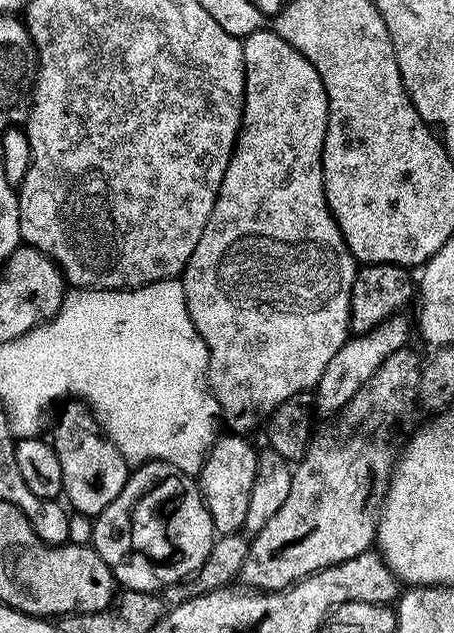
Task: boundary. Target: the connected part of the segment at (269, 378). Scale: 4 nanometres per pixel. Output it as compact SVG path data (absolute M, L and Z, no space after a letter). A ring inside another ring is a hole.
M263 28L248 35L242 42L242 63L246 69L246 83L242 93L242 125L238 127L234 151L230 153L224 180L220 184L218 195L212 204L212 212L208 216L208 224L180 275L188 316L208 348L210 390L218 401L219 411L230 418L254 418L257 414L273 415L274 411L284 405L289 398L313 391L317 387L332 356L336 356L336 352L340 352L342 345L351 337L352 284L359 268L354 253L346 247L346 241L340 232L334 213L330 211L324 192L322 153L328 124L328 96L316 68L299 50L292 48L292 44L280 40L280 36L276 36L273 28Z

